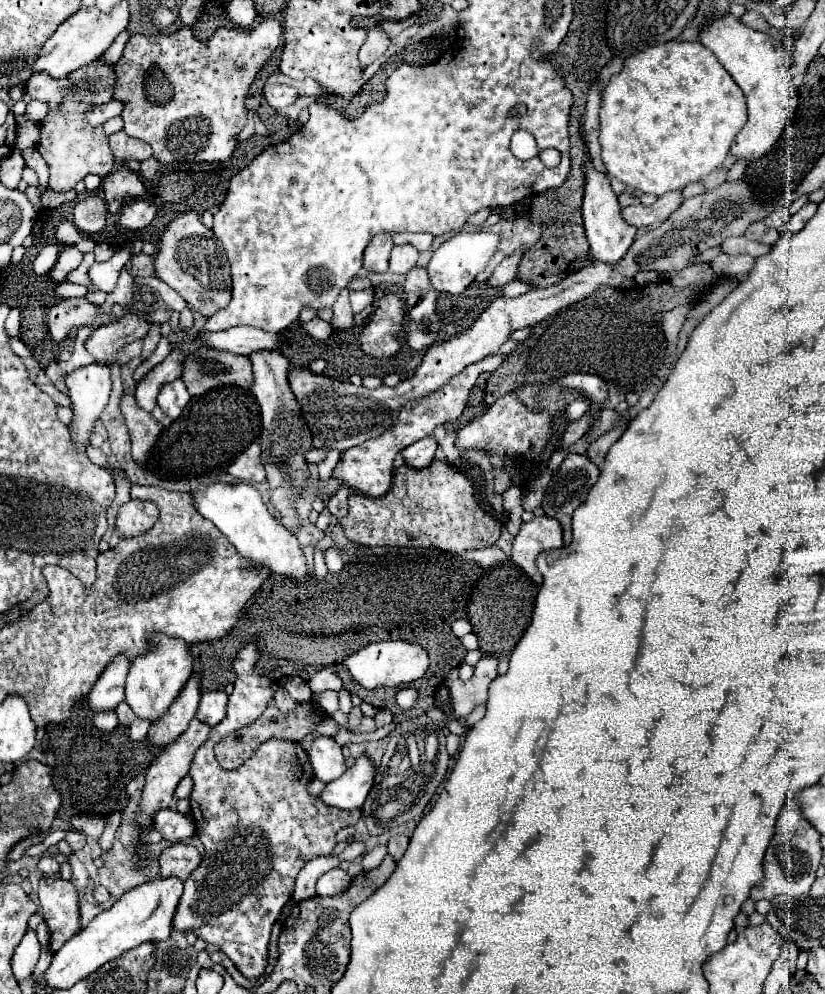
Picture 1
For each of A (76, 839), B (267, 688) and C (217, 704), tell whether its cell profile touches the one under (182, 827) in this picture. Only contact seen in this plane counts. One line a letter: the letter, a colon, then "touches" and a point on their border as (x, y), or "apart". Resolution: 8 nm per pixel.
A: apart
B: touches (193, 824)
C: apart

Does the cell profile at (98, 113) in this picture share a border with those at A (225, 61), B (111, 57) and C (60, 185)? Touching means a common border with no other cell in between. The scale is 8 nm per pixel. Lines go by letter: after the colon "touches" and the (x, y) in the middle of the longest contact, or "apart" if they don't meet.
A: touches (122, 106)
B: apart
C: touches (87, 110)

